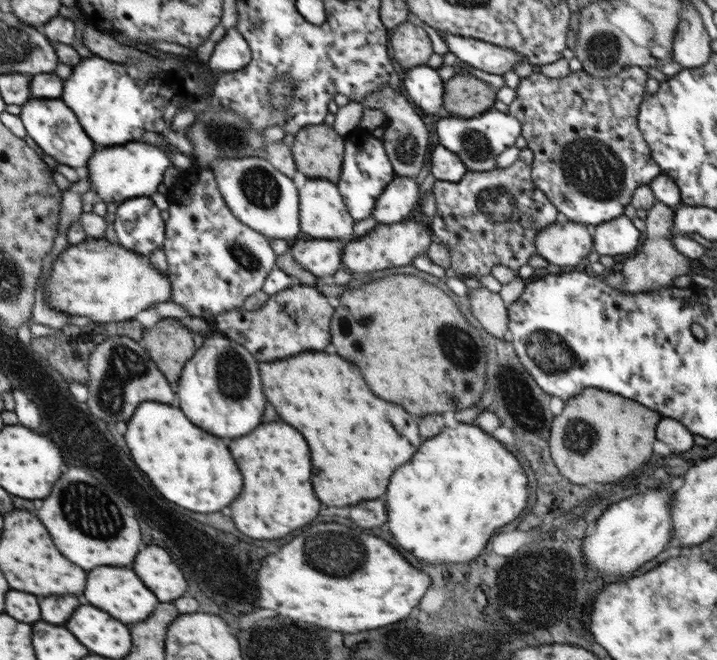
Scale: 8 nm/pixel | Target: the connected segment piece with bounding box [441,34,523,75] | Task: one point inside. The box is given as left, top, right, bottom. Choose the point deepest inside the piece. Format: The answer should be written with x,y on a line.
479,54

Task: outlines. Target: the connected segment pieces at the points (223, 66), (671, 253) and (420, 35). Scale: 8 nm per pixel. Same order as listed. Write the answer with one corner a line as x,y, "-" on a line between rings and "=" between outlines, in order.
230,28
214,46
209,67
219,72
238,71
251,62
251,48
238,29
=
658,200
652,205
652,208
647,210
645,220
647,238
641,246
639,254
634,258
627,259
622,266
624,281
622,281
622,288
618,290
619,292
638,294
638,292
652,292
658,288
666,288
666,286
673,285
676,276
689,274
692,271
690,268
692,259
684,256
672,246
670,233
674,227
674,219
675,210
=
408,20
389,34
390,54
402,71
427,65
430,56
434,54
431,39
425,30

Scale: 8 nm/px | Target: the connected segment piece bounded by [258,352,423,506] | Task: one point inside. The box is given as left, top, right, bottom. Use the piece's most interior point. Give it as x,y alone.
357,440

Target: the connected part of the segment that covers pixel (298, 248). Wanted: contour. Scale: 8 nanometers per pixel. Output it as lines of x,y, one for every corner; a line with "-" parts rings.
299,237
290,246
294,259
317,277
334,276
338,270
344,270
339,240

